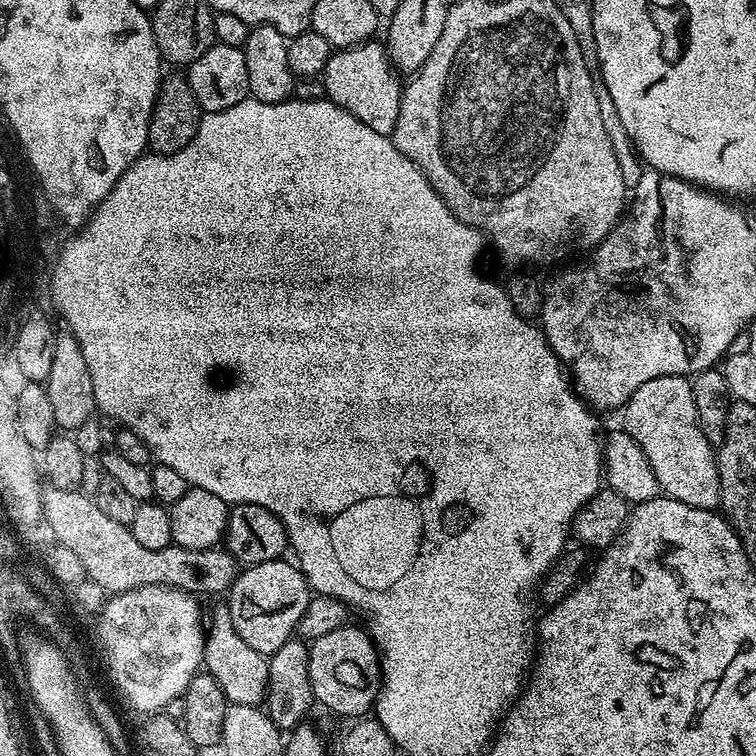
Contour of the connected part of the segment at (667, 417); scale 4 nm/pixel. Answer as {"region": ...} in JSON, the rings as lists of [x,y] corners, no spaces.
{"region":[[[663,376],[650,378],[650,382],[642,382],[638,390],[629,398],[622,409],[624,415],[623,431],[629,432],[642,446],[650,468],[660,483],[660,491],[671,500],[686,502],[686,506],[695,508],[710,508],[713,510],[721,507],[720,503],[720,475],[716,465],[716,452],[713,441],[706,438],[700,429],[700,419],[696,416],[696,407],[692,397],[692,382],[687,376]]]}

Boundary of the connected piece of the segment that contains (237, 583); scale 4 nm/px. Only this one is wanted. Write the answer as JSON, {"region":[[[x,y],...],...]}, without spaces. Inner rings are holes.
{"region":[[[281,558],[247,565],[227,591],[226,599],[234,630],[242,642],[269,657],[278,650],[278,646],[293,639],[296,624],[308,609],[310,589],[299,567],[291,559]]]}

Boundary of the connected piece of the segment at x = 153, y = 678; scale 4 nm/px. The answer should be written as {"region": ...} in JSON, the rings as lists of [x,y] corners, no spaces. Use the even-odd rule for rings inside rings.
{"region":[[[144,585],[136,589],[126,590],[109,595],[99,611],[96,621],[98,621],[98,638],[100,644],[104,647],[104,660],[108,663],[108,672],[112,675],[112,680],[116,683],[116,688],[120,691],[120,696],[136,712],[143,714],[160,714],[163,713],[166,702],[174,702],[174,698],[183,696],[191,682],[193,676],[201,671],[204,663],[204,638],[206,635],[206,624],[202,619],[200,621],[200,604],[201,602],[195,595],[190,592],[184,592],[182,589],[164,588],[162,585]]]}

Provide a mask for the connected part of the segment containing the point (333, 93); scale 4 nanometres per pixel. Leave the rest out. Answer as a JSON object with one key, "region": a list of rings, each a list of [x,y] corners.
{"region":[[[376,43],[355,44],[352,48],[333,51],[330,62],[326,62],[326,70],[322,77],[324,95],[342,110],[354,114],[358,122],[370,126],[370,130],[378,130],[378,134],[383,136],[391,136],[398,122],[402,80],[399,80],[401,77],[390,63],[387,47],[383,43]]]}

